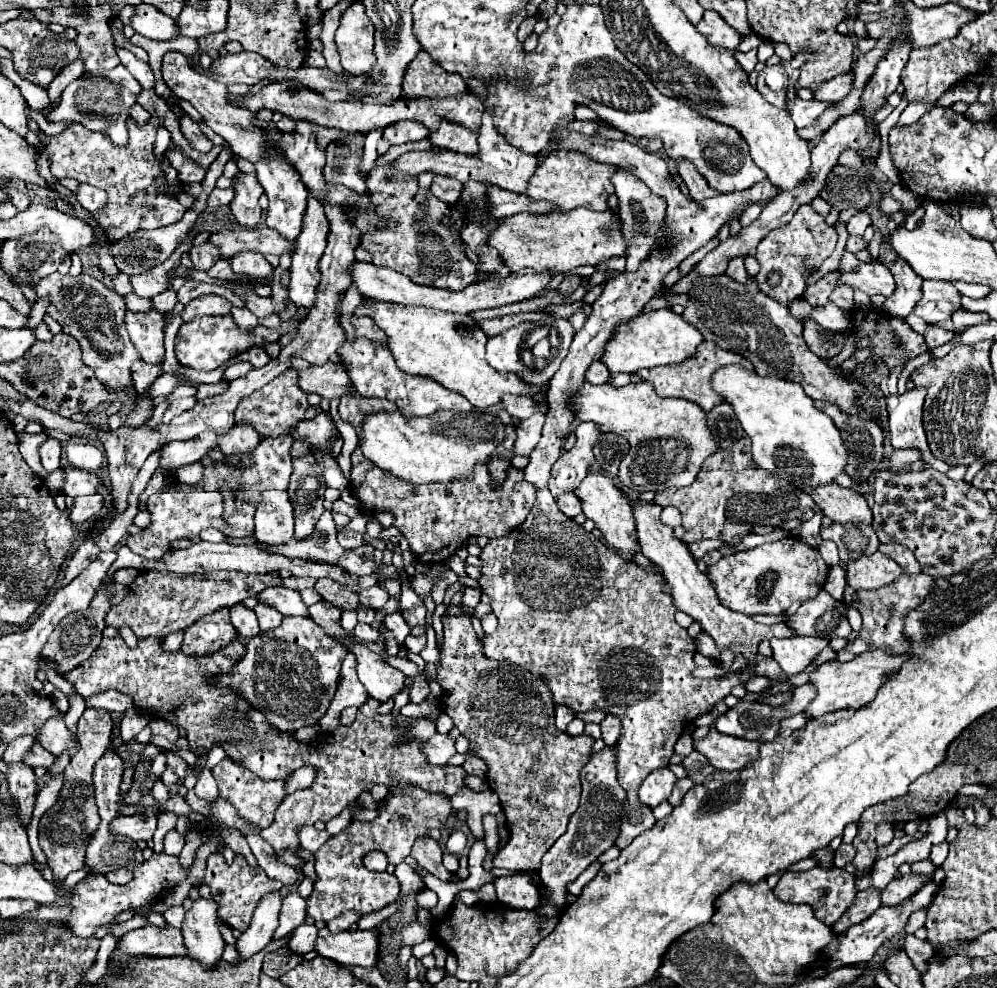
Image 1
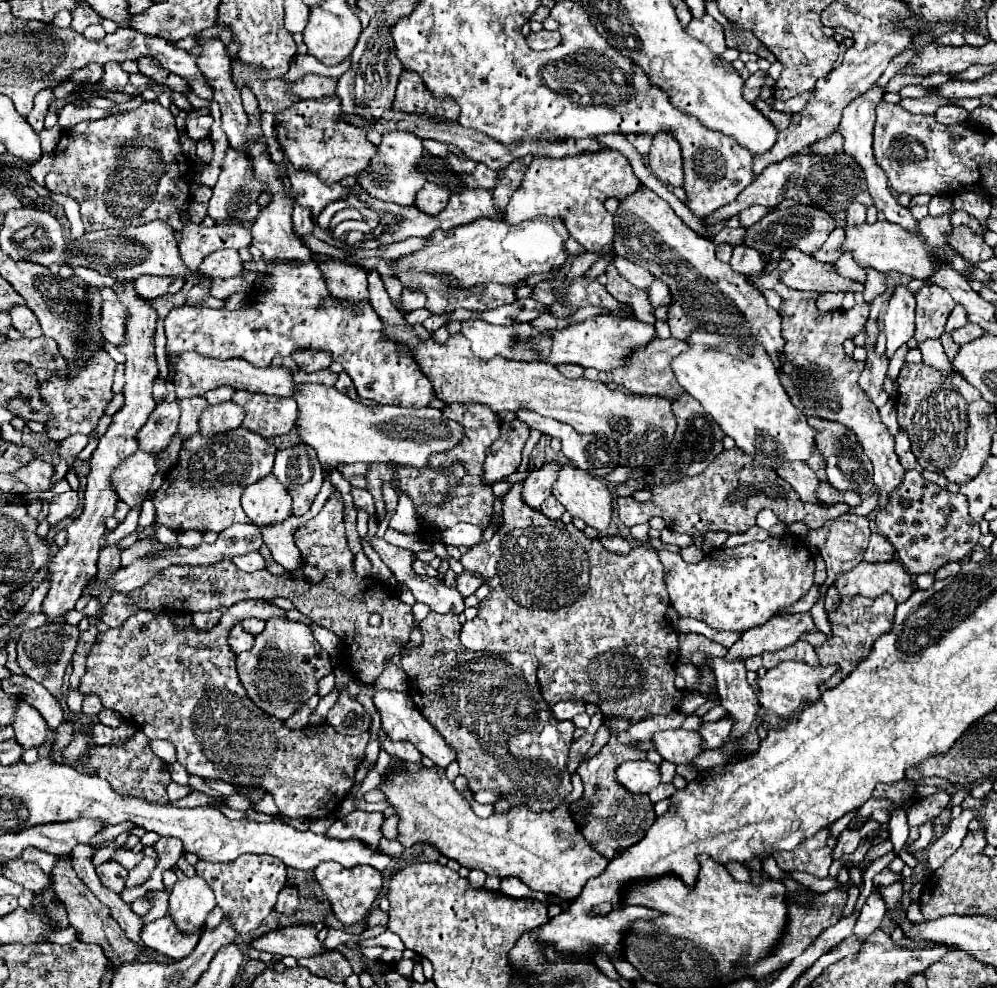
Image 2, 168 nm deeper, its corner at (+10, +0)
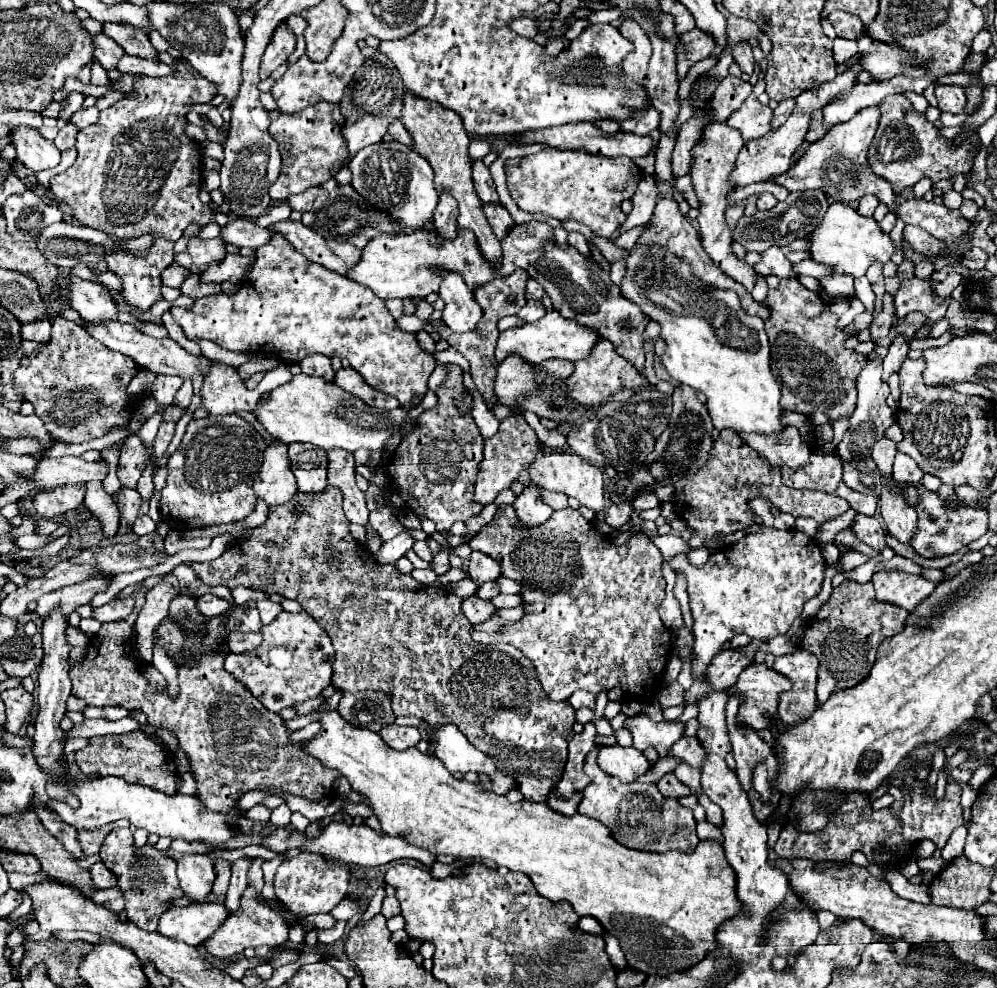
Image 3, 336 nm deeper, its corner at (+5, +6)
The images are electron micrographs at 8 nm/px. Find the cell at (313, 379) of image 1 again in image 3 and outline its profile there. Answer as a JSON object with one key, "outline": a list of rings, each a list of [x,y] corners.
{"outline":[[[83,320],[83,326],[95,340],[105,344],[107,348],[111,348],[115,352],[121,352],[123,356],[131,358],[137,366],[141,366],[145,370],[151,370],[155,374],[175,374],[175,376],[181,376],[181,378],[191,378],[195,372],[201,372],[203,376],[205,376],[205,372],[209,372],[209,364],[211,364],[209,358],[191,356],[181,346],[177,346],[171,338],[157,340],[157,338],[141,334],[139,330],[133,330],[131,324],[121,324],[117,320],[105,320],[105,322],[87,322],[87,320]]]}

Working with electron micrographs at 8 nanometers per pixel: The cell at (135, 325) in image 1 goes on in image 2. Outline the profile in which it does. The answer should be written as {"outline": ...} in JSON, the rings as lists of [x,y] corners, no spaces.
{"outline":[[[102,302],[102,336],[120,346],[124,342],[128,310],[120,306],[120,302]]]}

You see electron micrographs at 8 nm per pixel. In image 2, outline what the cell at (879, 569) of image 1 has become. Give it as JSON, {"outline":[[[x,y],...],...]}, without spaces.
{"outline":[[[862,560],[850,572],[842,574],[836,582],[840,596],[860,594],[866,598],[878,598],[888,592],[896,602],[906,602],[914,592],[912,576],[896,560],[892,562],[866,562]]]}

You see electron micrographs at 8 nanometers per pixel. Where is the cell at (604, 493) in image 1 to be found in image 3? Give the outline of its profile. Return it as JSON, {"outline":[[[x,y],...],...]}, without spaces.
{"outline":[[[569,452],[539,454],[529,466],[529,480],[531,480],[531,484],[541,486],[545,490],[563,492],[567,496],[573,496],[583,506],[591,508],[593,512],[603,510],[603,472],[597,466],[589,464],[585,458],[577,456],[577,454],[569,454]]]}

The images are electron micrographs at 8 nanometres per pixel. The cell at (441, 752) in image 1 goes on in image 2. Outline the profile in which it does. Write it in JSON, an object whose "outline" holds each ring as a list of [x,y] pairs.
{"outline":[[[386,738],[386,742],[382,744],[382,748],[392,756],[398,756],[402,762],[406,760],[406,762],[420,762],[422,760],[422,754],[420,754],[420,750],[412,744],[412,742],[390,742],[388,738]]]}

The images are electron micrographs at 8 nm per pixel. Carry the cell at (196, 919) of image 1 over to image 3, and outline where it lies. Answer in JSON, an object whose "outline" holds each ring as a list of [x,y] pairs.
{"outline":[[[203,854],[183,856],[177,862],[177,876],[185,896],[189,896],[195,902],[205,902],[215,880],[213,860]]]}

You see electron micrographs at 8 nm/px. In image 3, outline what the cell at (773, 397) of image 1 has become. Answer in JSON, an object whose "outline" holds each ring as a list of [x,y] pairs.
{"outline":[[[635,244],[627,256],[625,268],[627,274],[619,284],[621,296],[637,304],[641,312],[647,316],[647,320],[657,322],[661,326],[661,338],[665,342],[665,352],[661,354],[661,362],[665,370],[673,380],[689,384],[691,388],[701,390],[707,396],[707,410],[711,414],[713,426],[717,430],[733,428],[735,432],[755,432],[767,436],[773,432],[781,432],[783,430],[779,422],[779,416],[783,414],[779,404],[781,392],[769,368],[769,342],[763,330],[763,320],[745,314],[745,310],[739,304],[737,292],[705,284],[693,274],[691,266],[685,260],[675,256],[667,248],[661,248],[659,244],[653,246]]]}

